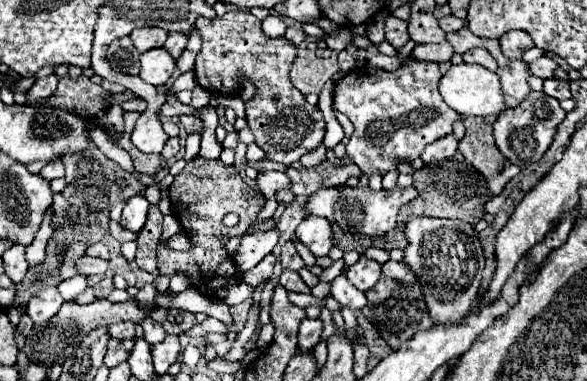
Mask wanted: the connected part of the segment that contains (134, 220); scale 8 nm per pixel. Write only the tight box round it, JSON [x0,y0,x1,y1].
[121,195,149,231]

